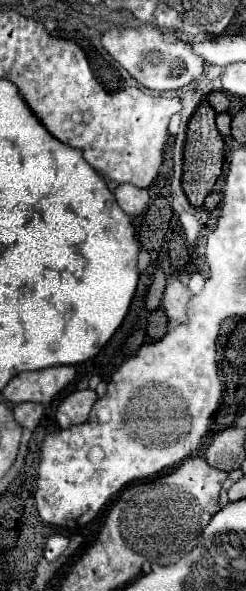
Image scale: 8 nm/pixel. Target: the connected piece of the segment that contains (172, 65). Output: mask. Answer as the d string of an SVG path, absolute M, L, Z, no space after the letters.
M145 25L145 27L111 27L101 37L103 49L129 71L133 79L137 79L143 87L155 89L155 91L175 91L181 89L193 81L197 81L203 75L205 59L195 55L191 45L181 41L177 33L161 31L157 27Z

